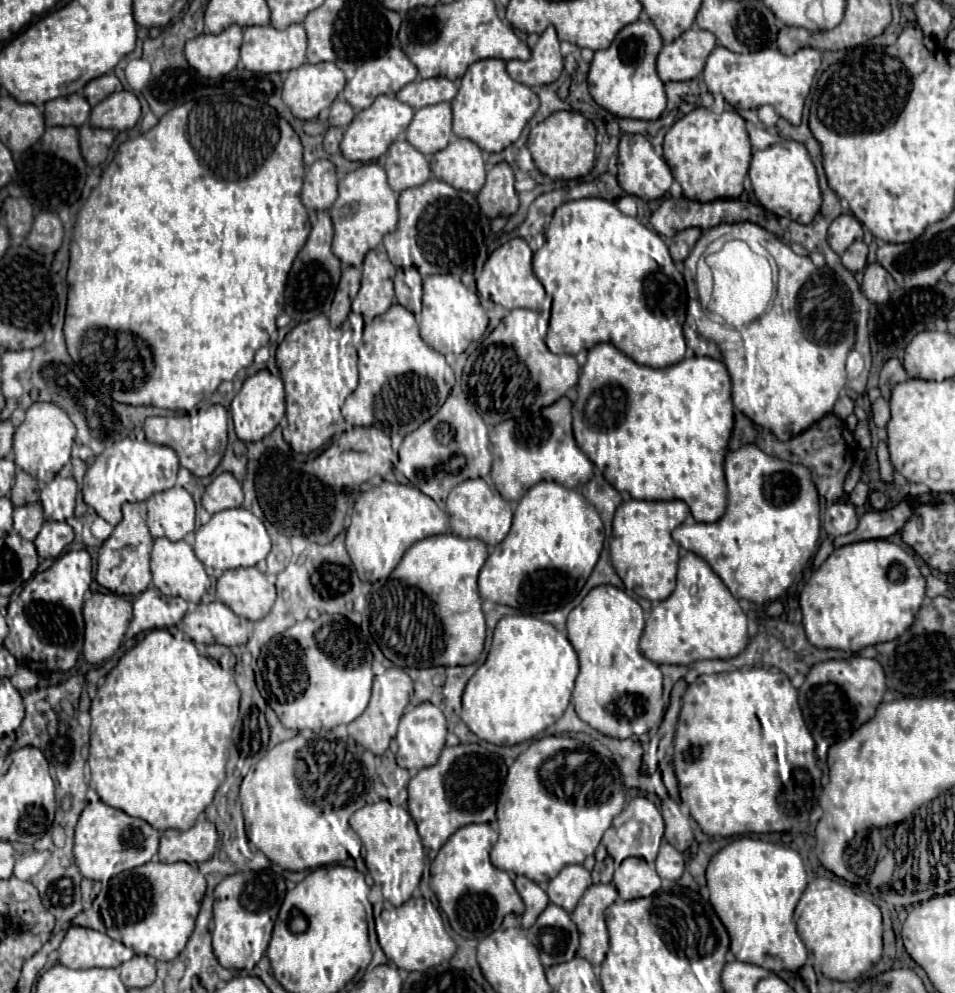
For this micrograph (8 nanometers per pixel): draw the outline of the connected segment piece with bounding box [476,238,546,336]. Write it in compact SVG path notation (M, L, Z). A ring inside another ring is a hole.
M514 238L502 244L488 256L481 275L476 279L480 303L489 318L485 336L488 336L514 308L530 308L530 310L542 308L546 292L544 286L534 276L532 258L533 252L522 238Z

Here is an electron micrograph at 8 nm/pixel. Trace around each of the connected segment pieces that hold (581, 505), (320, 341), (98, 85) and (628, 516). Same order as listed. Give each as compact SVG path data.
M538 482L520 500L508 536L494 548L478 576L480 596L512 608L522 606L524 614L542 614L566 606L576 598L598 562L604 544L604 526L596 508L576 490L564 488L556 482Z
M354 312L340 328L332 328L326 316L316 316L308 322L300 322L278 346L276 362L286 386L288 426L284 428L284 440L294 452L310 454L336 434L336 426L342 422L340 408L358 385L357 350L363 329L363 317Z
M108 72L108 74L104 74L104 76L100 76L100 78L92 80L92 82L88 82L86 88L84 88L84 96L90 102L90 106L96 106L100 100L104 100L106 96L110 96L116 90L118 84L120 84L120 80L116 78L116 74Z
M628 500L618 506L612 523L610 561L624 586L648 600L666 600L676 588L680 546L672 540L672 530L688 516L688 506L682 500L646 502Z

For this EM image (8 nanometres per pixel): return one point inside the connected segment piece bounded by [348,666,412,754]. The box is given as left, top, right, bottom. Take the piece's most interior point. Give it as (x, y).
(373, 730)

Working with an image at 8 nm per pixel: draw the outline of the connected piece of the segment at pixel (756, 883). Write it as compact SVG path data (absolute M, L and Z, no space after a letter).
M738 838L724 846L706 868L710 904L730 934L730 950L740 962L750 962L770 972L798 972L808 952L796 934L794 908L808 884L804 862L792 848L782 848L756 838Z

